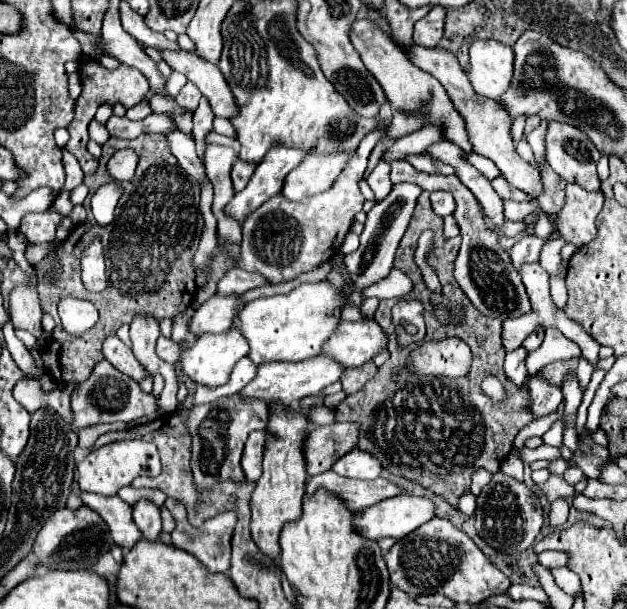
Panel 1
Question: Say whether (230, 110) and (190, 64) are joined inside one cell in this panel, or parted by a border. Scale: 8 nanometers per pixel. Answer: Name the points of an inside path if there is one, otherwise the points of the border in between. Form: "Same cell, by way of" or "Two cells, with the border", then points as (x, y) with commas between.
Same cell, by way of (216, 85)

